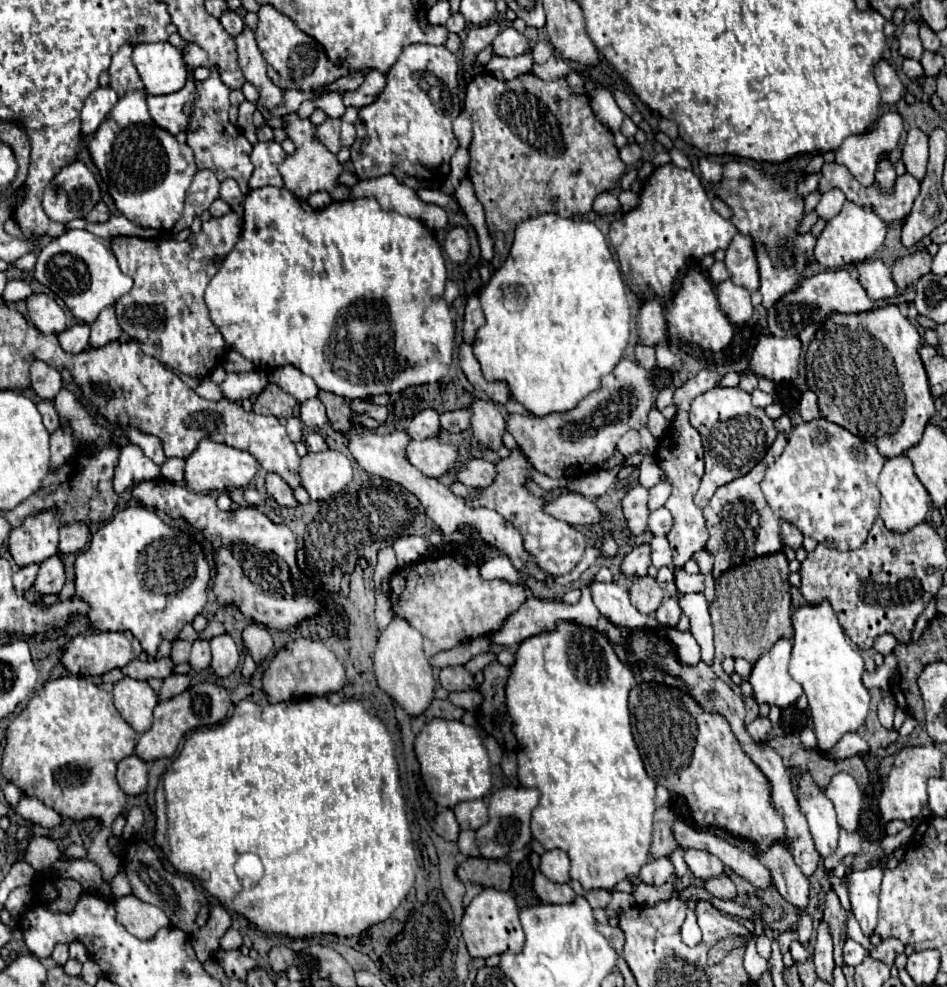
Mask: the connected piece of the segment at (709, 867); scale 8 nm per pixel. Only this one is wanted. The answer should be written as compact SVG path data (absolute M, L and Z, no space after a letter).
M686 848L684 850L684 860L688 864L688 868L692 870L692 874L696 878L702 878L702 880L708 880L716 874L722 874L726 872L726 866L716 858L712 856L710 852L706 850L696 850L696 848Z

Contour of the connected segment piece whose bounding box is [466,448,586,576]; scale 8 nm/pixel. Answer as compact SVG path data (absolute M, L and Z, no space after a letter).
M520 448L510 450L508 458L498 458L494 466L496 466L496 480L490 486L482 488L478 496L466 498L466 504L470 504L472 508L482 506L482 508L496 510L512 526L516 526L516 530L520 532L520 536L524 540L524 550L534 558L534 562L538 564L538 568L544 574L548 574L548 576L568 574L580 562L584 548L586 548L586 538L574 526L570 526L568 522L556 520L554 516L546 514L544 506L548 502L544 498L534 496L526 488L526 482L530 480L532 464Z

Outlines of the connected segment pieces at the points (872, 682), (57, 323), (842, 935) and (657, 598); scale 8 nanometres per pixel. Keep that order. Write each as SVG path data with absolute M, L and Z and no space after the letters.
M894 653L884 657L881 666L877 667L874 672L864 672L862 681L867 689L876 687L879 689L888 689L890 680L897 670L897 660Z
M32 294L28 300L28 314L42 334L60 334L66 328L66 314L54 298L46 294Z
M830 888L826 892L826 908L824 908L824 920L828 922L834 938L834 958L842 958L842 946L846 940L846 920L848 912L840 906L840 900L836 892Z
M650 576L636 578L630 588L630 600L634 608L648 616L652 616L658 610L658 606L662 604L662 598L664 598L664 590L656 582L656 578L650 578Z

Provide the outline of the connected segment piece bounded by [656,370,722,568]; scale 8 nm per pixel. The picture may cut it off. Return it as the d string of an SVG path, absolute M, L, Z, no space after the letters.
M700 370L696 376L692 376L690 380L686 380L682 386L678 386L674 390L674 406L676 406L676 416L672 420L672 426L668 430L668 434L660 440L660 448L658 448L658 466L662 470L662 476L668 476L668 480L672 482L672 494L666 502L666 508L672 512L672 518L674 518L674 526L668 534L668 542L670 542L670 548L674 552L674 566L682 568L696 550L702 550L704 548L704 542L708 540L708 530L706 530L706 524L704 524L704 516L702 516L702 510L694 504L694 494L698 490L698 484L700 484L700 478L704 474L704 450L702 450L702 440L700 440L700 434L698 430L690 424L688 420L688 410L690 410L690 402L714 388L718 382L720 382L720 374L718 372L710 372L710 370Z

